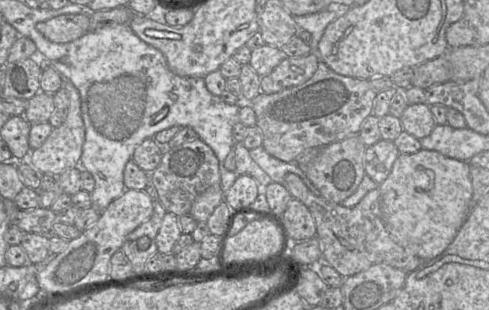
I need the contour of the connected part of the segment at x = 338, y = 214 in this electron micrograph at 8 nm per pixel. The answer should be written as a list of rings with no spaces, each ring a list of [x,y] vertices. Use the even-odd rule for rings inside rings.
[[[294,173],[286,174],[283,185],[292,198],[301,201],[311,212],[316,224],[316,237],[320,242],[322,262],[333,267],[343,278],[357,274],[378,263],[384,263],[410,273],[424,263],[394,241],[381,217],[380,191],[369,191],[353,207],[332,203],[312,192]]]

